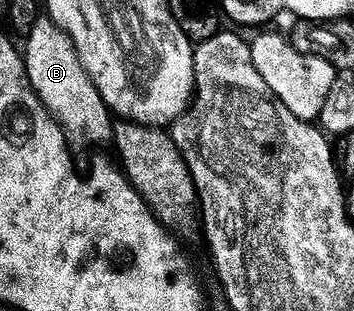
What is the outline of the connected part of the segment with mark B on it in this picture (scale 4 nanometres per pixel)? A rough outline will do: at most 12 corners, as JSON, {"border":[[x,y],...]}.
{"border":[[40,17],[26,76],[75,144],[109,144],[115,120],[66,32]]}

